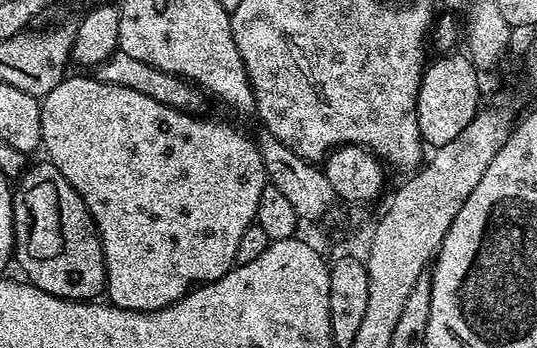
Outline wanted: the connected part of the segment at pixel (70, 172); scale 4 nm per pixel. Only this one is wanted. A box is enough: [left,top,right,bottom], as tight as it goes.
[40,81,268,313]

